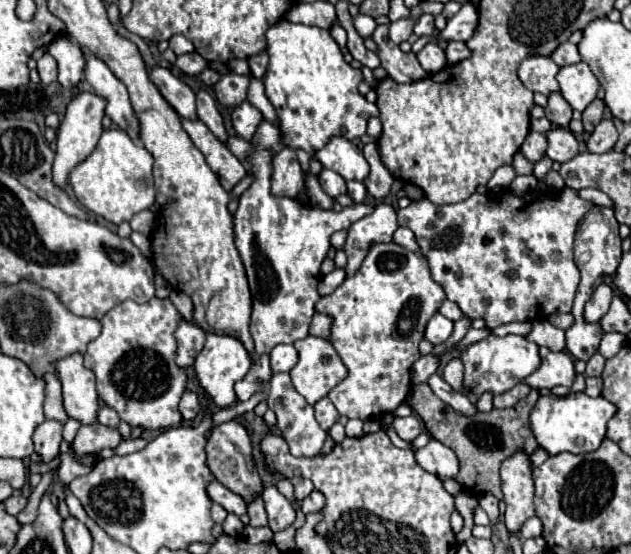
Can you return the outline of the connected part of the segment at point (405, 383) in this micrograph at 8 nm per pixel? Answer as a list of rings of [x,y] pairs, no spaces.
[[[375,243],[355,277],[345,279],[331,295],[319,299],[315,311],[333,315],[335,321],[331,327],[331,343],[349,369],[349,375],[329,393],[331,403],[341,415],[349,419],[383,417],[385,413],[393,413],[407,399],[411,391],[411,367],[421,357],[417,345],[423,339],[427,321],[437,313],[443,301],[445,291],[431,279],[427,259],[413,251],[407,251],[397,243]]]

